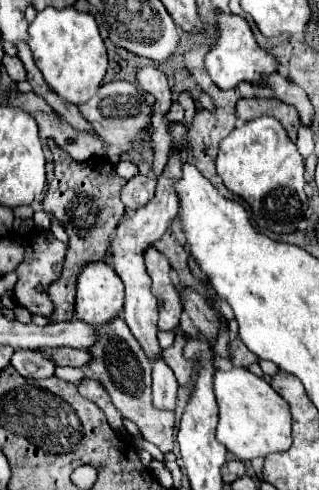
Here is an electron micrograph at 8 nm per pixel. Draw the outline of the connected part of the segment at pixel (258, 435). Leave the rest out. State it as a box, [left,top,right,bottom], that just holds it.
[214,368,292,462]

